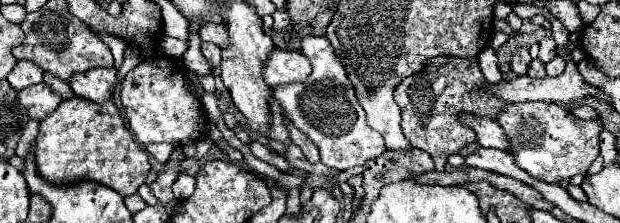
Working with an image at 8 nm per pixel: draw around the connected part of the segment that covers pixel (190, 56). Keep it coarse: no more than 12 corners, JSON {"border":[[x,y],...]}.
{"border":[[197,31],[189,35],[189,49],[183,63],[189,71],[205,77],[211,63],[201,55],[201,39]]}

